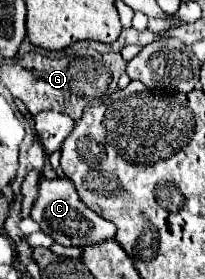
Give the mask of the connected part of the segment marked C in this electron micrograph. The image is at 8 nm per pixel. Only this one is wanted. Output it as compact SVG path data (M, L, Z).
M41 178L39 180L39 194L31 208L31 218L41 226L41 230L47 236L51 236L57 244L63 244L63 246L83 248L87 244L101 244L105 240L113 240L117 234L117 228L109 220L101 218L97 212L89 210L85 202L81 202L69 178L55 178L55 180Z

